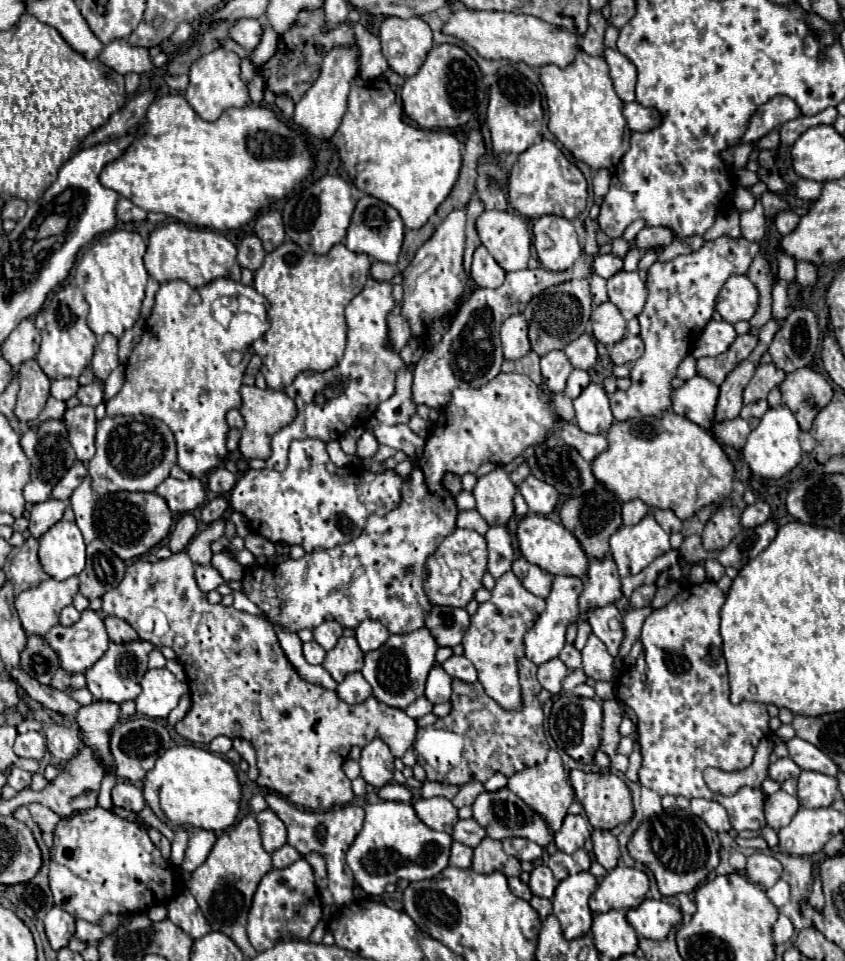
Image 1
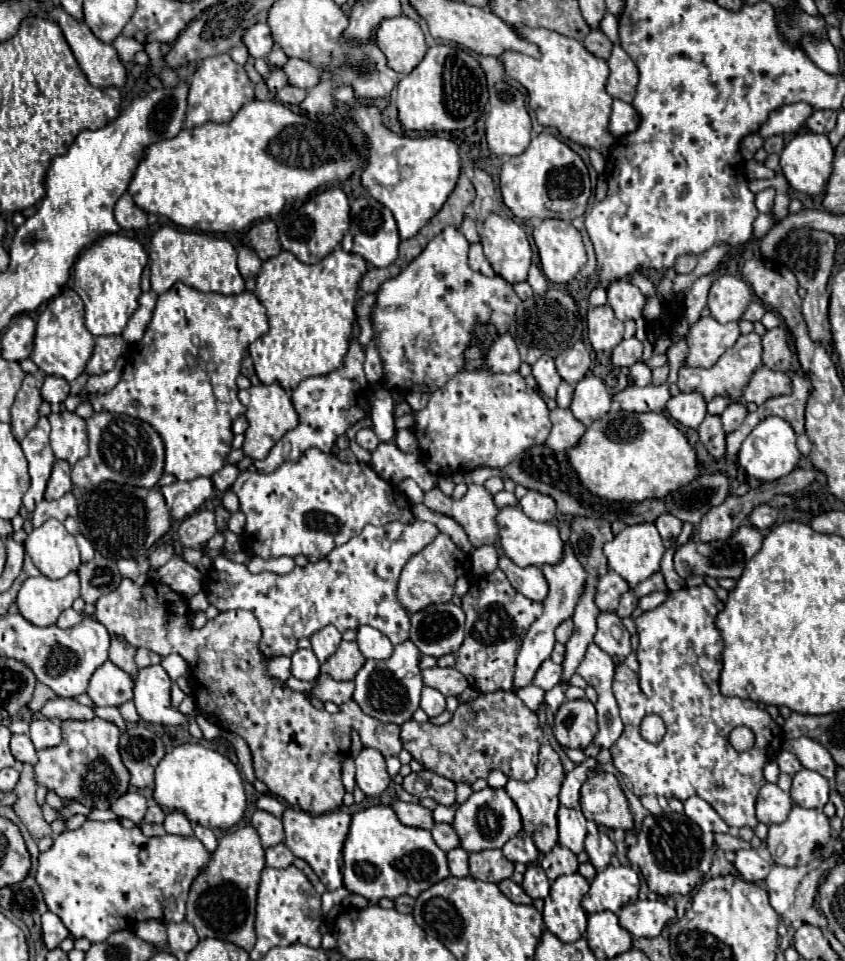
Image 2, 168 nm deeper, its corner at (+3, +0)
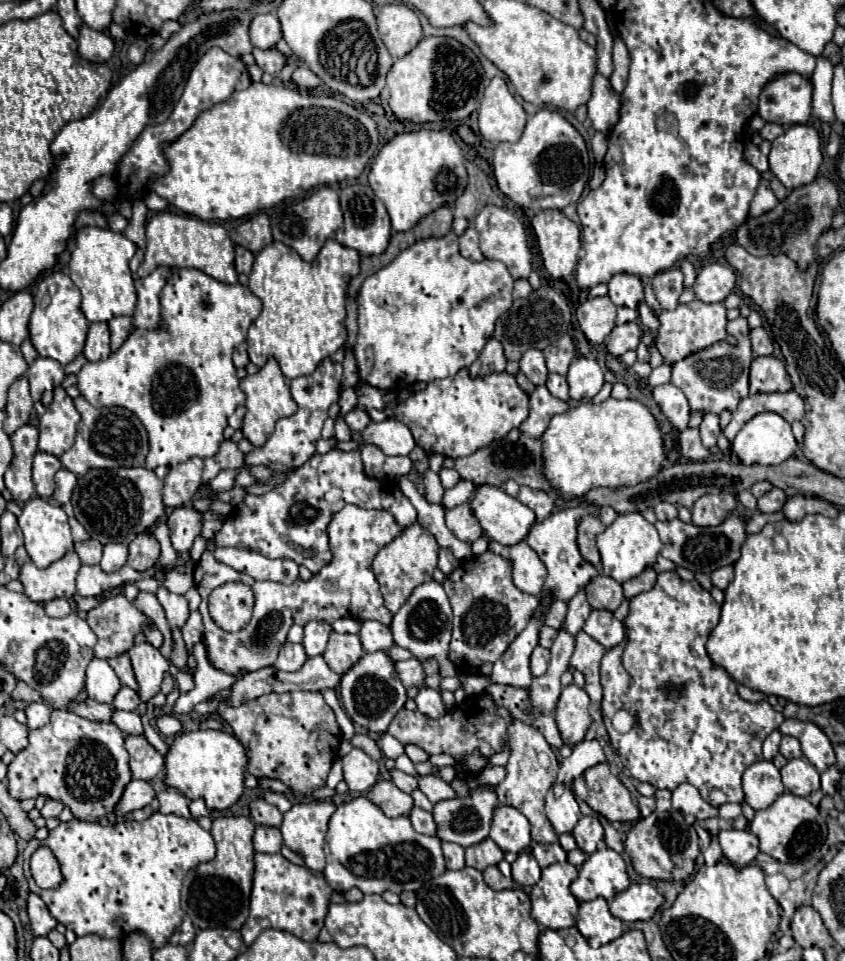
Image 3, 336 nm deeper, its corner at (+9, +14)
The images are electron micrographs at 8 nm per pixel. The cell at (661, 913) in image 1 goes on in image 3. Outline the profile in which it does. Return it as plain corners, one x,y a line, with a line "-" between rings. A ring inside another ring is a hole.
641,882
631,884
625,892
615,896
609,908
613,916
625,922
637,922
637,920
651,920
663,902
665,898
657,892
655,886

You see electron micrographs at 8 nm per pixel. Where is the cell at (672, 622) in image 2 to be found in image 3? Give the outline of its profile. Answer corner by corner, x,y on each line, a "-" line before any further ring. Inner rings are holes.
661,572
657,576
657,584
649,592
643,592
629,600
629,616
623,622
627,628
627,646
623,641
611,648
601,662
602,719
605,720
607,732
611,736
611,746
621,758
623,766
629,770
629,774
639,782
649,782
655,788
667,790
689,782
715,808
727,802
745,802
741,776
753,762
763,758
763,740
785,720
783,714
775,712
767,700
743,700
737,694
737,682
723,668
715,666
709,660
705,642
719,620
719,612
721,606
697,580
687,582
679,578
677,572
-
625,705
627,709
628,705
631,708
629,712
635,718
635,724
627,734
621,734
613,728
611,718
617,710
625,710

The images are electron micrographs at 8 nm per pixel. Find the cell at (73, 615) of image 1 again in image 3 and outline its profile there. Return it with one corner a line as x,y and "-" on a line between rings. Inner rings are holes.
55,598
47,604
43,604
43,608
45,608
47,616
51,616
51,618
63,618
63,616
69,616
73,612
67,598

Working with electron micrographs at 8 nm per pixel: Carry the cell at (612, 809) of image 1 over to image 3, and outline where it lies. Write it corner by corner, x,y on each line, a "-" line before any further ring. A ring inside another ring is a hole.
607,762
597,764
587,772
583,772
583,776
575,780
573,792
577,798
585,800
597,814
605,816
609,822
633,822
639,818
639,808
633,804
629,790
611,774

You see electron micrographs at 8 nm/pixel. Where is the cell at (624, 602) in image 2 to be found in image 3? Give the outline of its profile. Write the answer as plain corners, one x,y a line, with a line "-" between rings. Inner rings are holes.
603,574
593,578
587,584
585,592
587,592
587,598
591,600
591,606
597,608
597,610
605,608
605,610
613,612
623,602
623,588
621,588
621,584
617,580
611,580
609,576
603,576

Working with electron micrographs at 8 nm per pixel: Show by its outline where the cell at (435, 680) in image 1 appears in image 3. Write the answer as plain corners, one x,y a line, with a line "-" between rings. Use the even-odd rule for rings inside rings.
423,686
423,688
417,692
415,702
417,702
417,708
419,708
425,716
431,716
431,718
441,716
443,712
447,712
445,704
441,702
441,694
439,694
439,690
429,688
429,686

